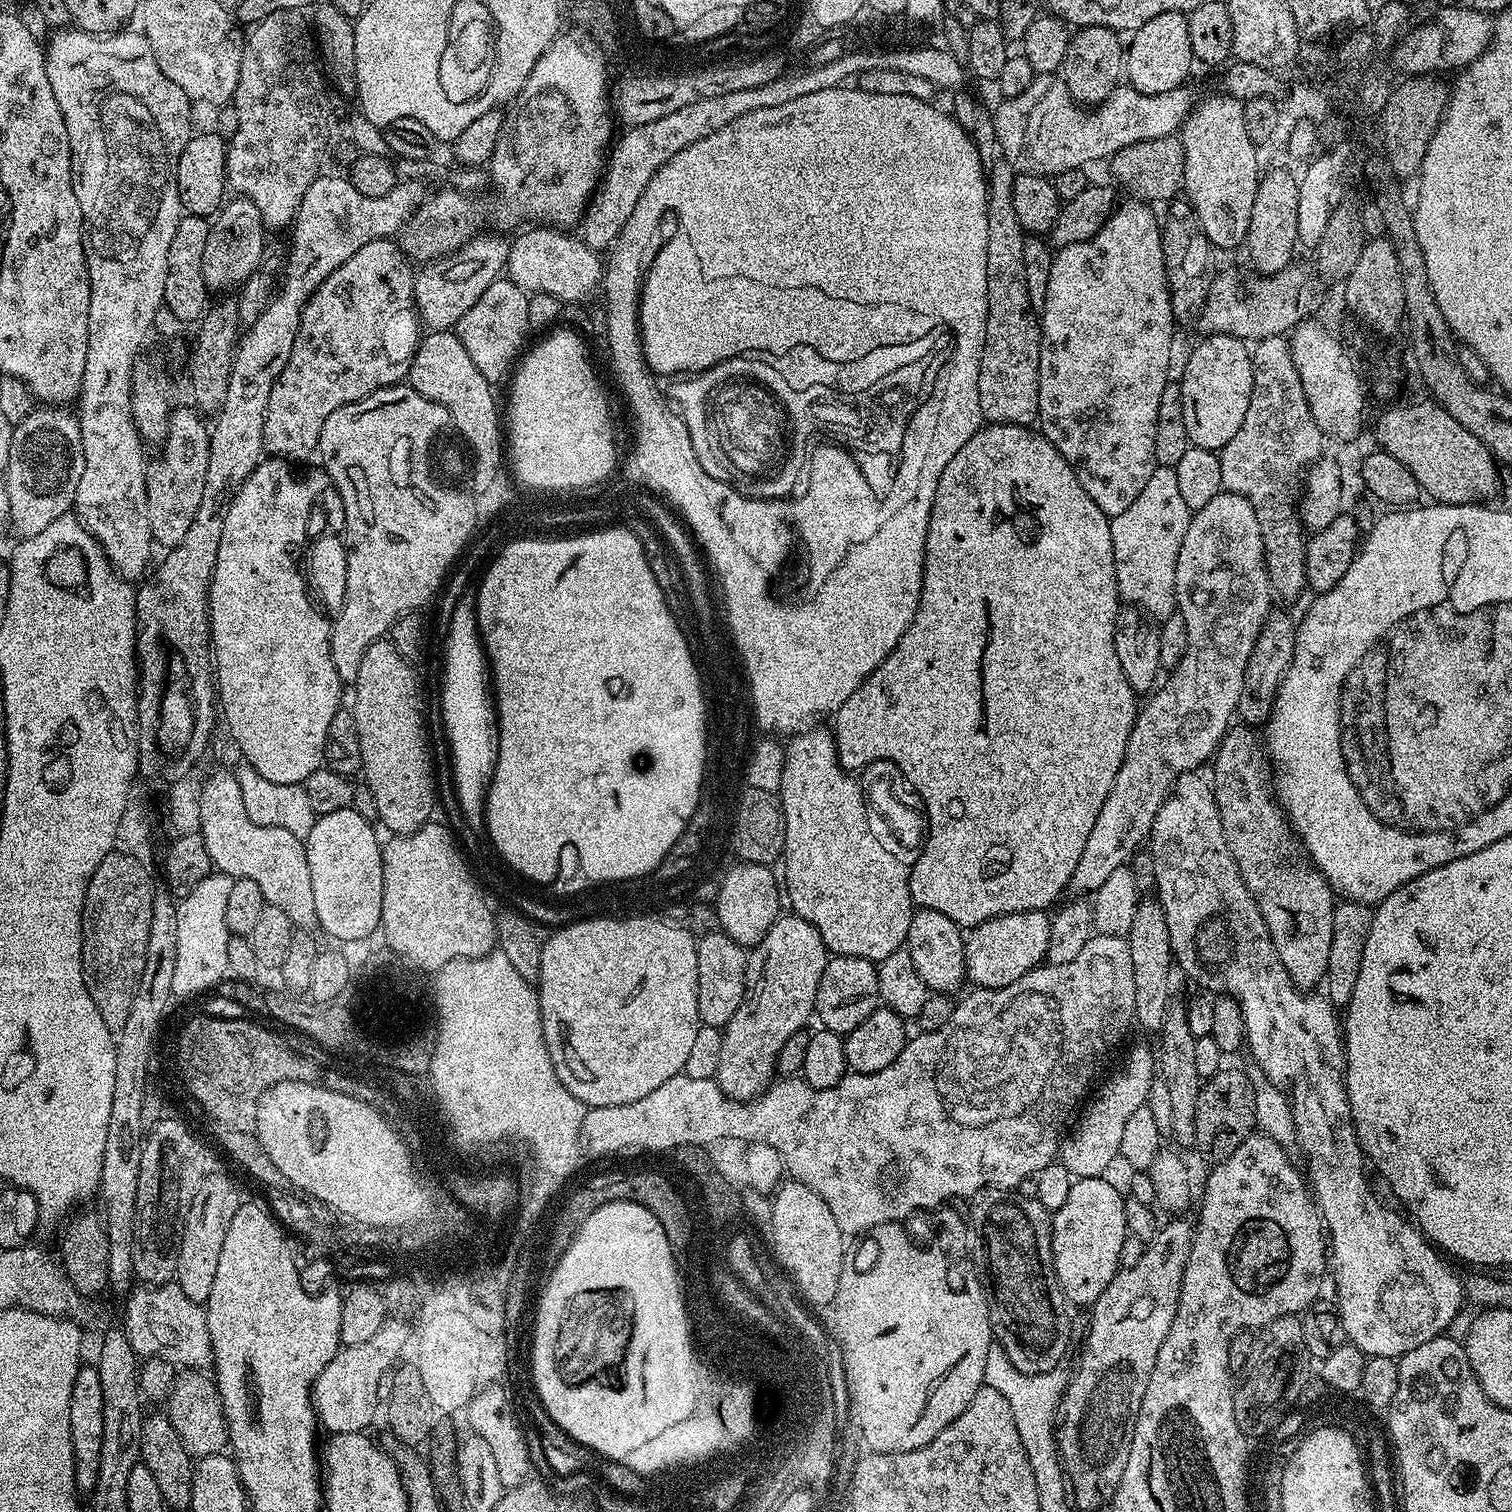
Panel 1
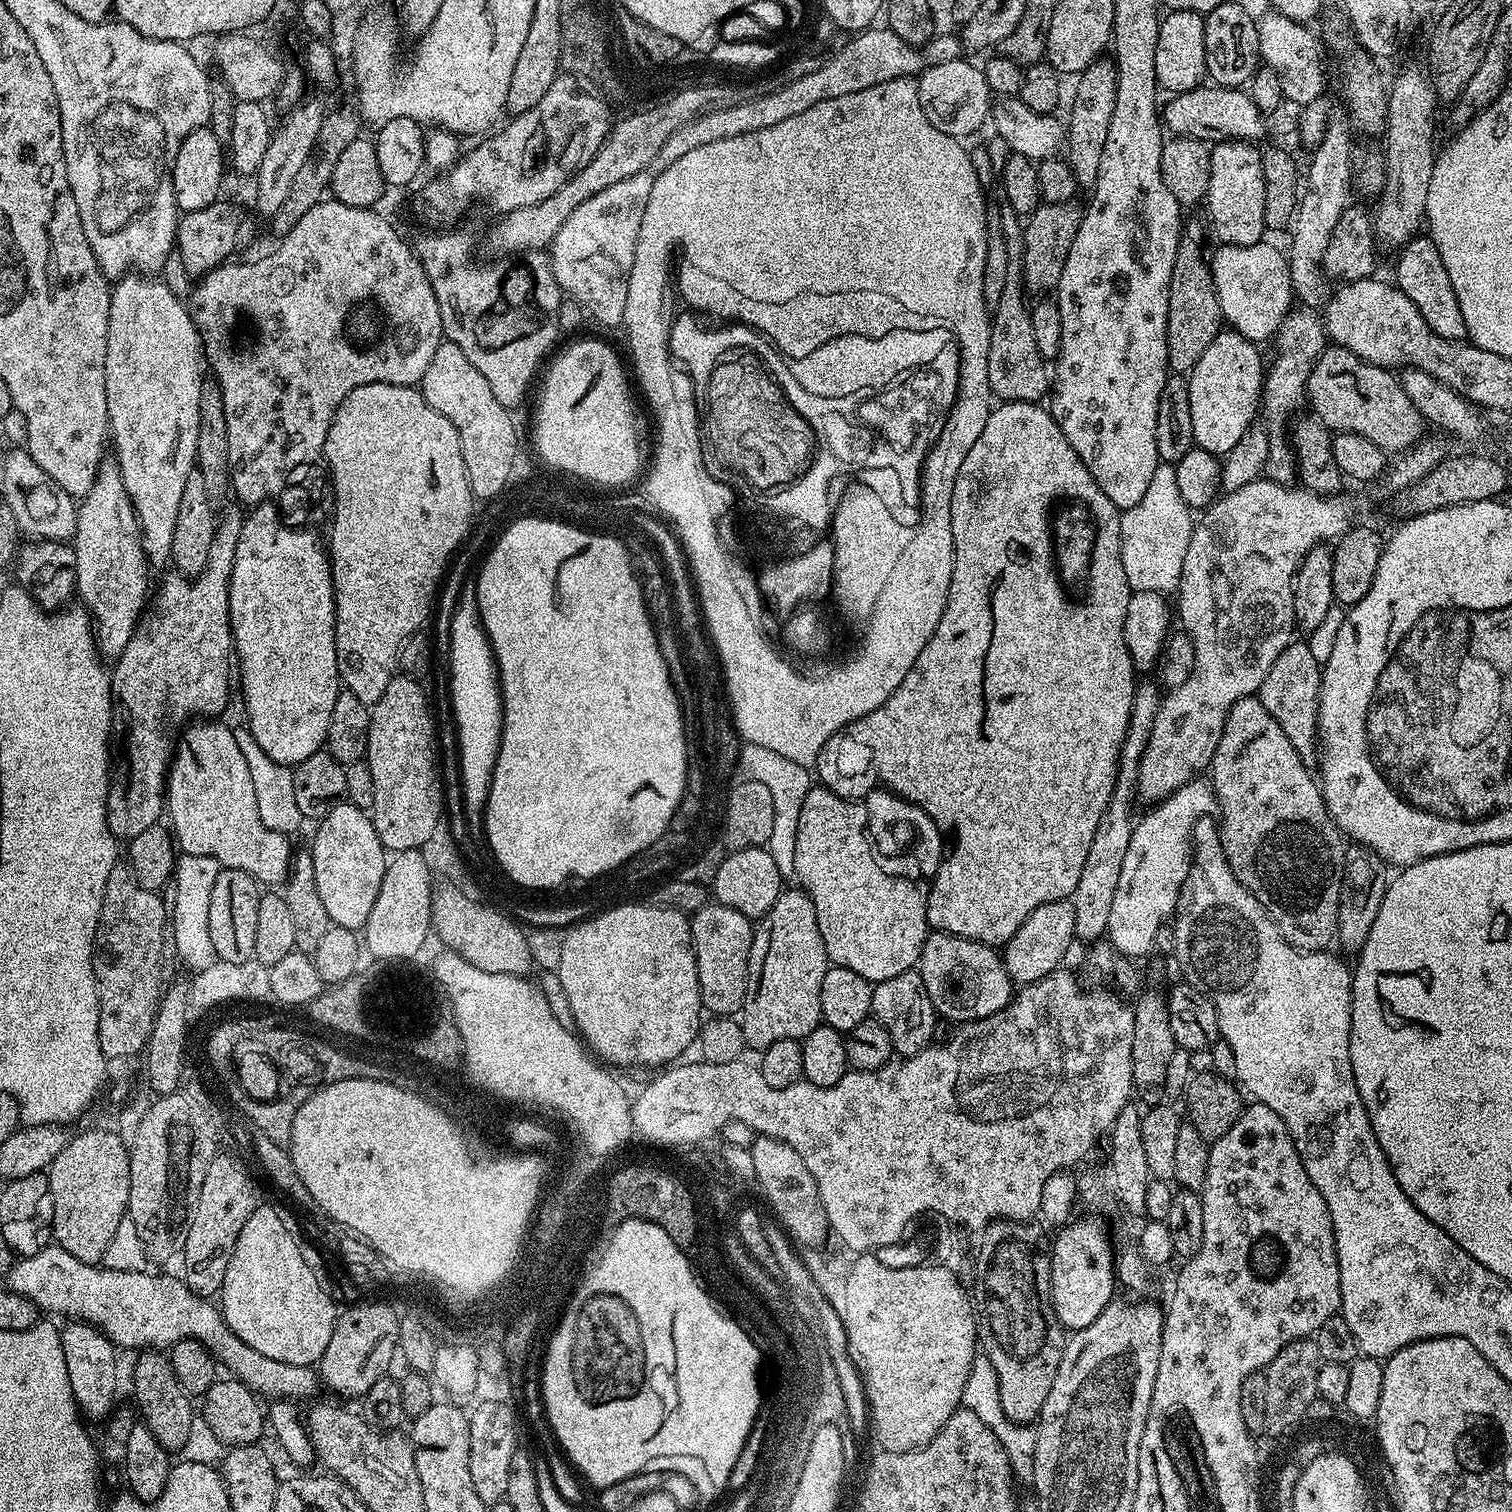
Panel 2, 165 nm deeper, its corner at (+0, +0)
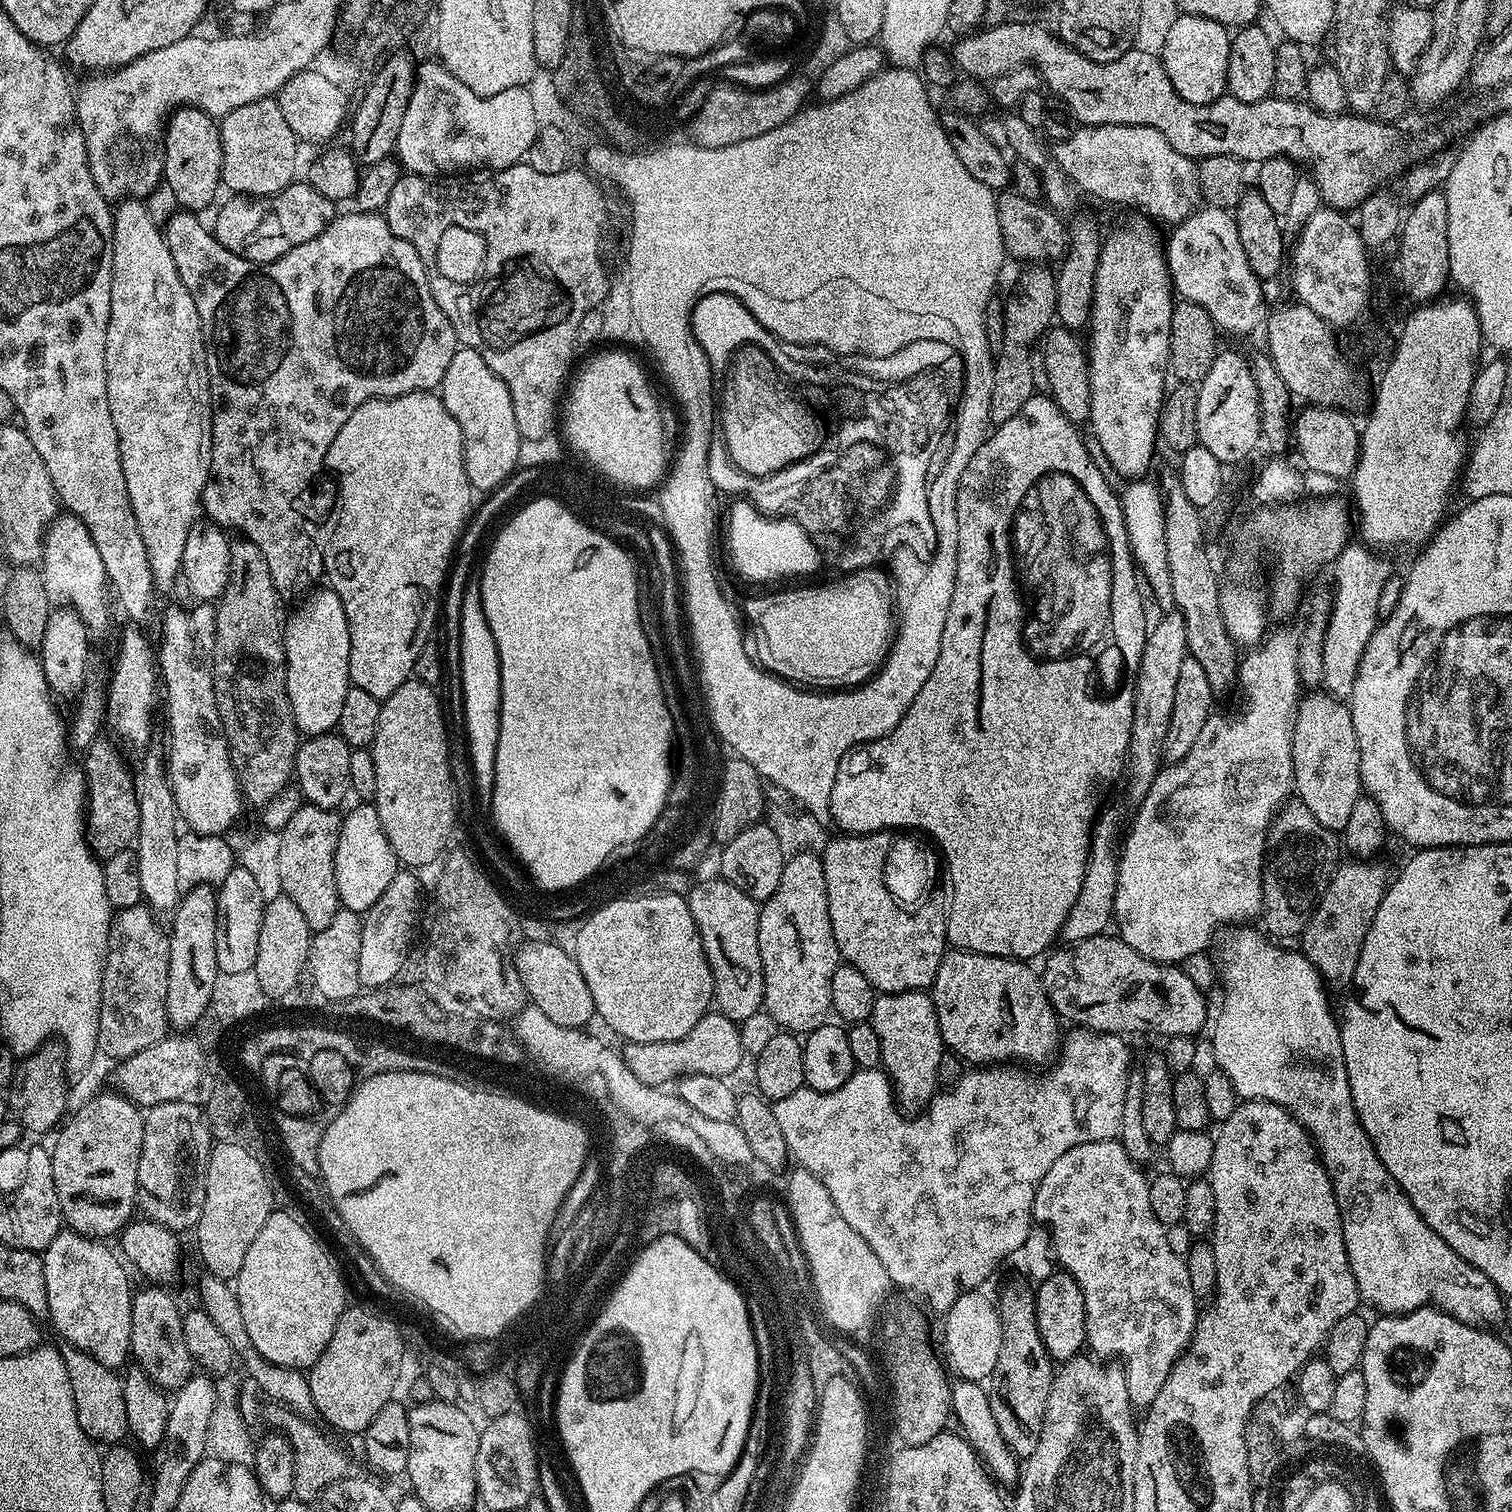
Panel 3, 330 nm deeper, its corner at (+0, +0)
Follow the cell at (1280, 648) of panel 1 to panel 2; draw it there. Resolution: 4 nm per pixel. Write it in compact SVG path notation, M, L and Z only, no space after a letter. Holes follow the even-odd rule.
M1293 642L1278 654L1274 666L1270 666L1270 674L1262 682L1258 693L1262 706L1270 710L1270 714L1282 726L1286 738L1298 750L1298 754L1305 760L1311 761L1318 752L1318 725L1316 715L1320 709L1320 674L1321 661L1304 644Z

